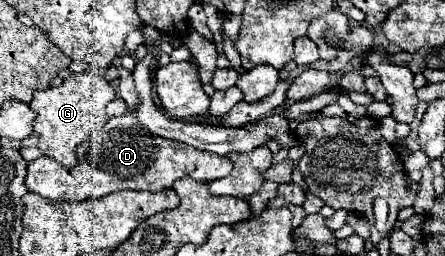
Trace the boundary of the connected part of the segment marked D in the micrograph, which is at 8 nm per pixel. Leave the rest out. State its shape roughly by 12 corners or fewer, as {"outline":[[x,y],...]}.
{"outline":[[132,114],[78,144],[76,166],[28,162],[62,202],[210,182],[230,158],[154,136]]}

